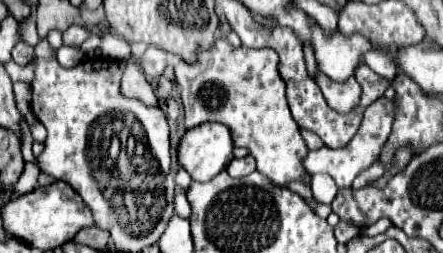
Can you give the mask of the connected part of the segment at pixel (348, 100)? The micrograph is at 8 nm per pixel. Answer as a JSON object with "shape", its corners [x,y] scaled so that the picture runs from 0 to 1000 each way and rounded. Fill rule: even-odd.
{"shape":[[[718,289],[713,328],[722,336],[722,352],[731,368],[731,391],[740,399],[740,415],[754,439],[763,439],[763,447],[790,447],[795,431],[808,423],[813,375],[817,375],[817,344],[804,320],[804,304],[763,328],[763,320],[749,320],[749,312],[731,304],[731,289]]]}

